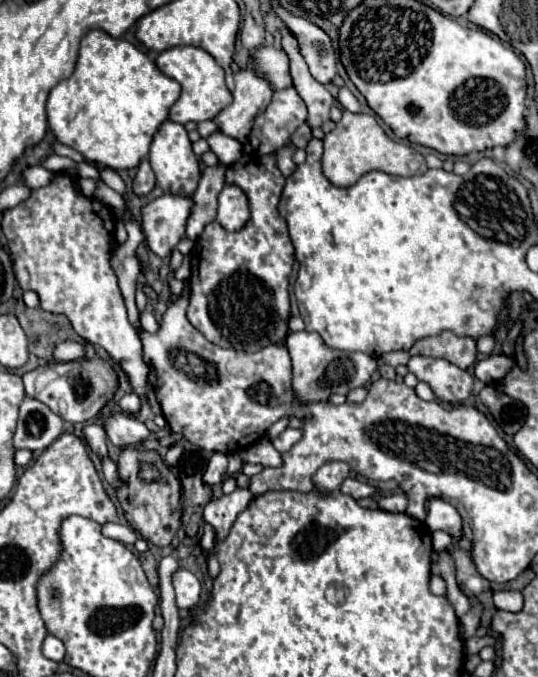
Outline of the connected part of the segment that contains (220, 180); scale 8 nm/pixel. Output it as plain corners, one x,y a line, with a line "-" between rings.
224,166
216,168
206,168
196,192
192,194
194,208
186,224
186,238
196,240
202,234
202,228
210,222
216,220
216,210
218,210
218,192
224,188

